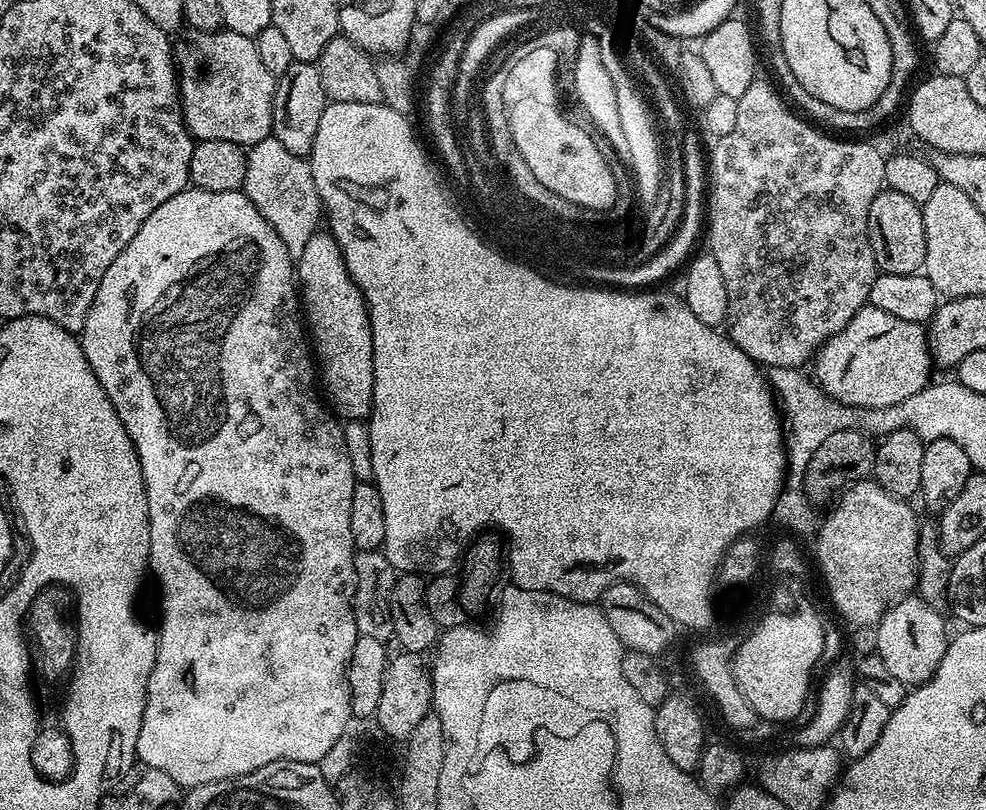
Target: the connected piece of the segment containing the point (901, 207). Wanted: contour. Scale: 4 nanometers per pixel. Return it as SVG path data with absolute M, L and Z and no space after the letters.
M885 187L883 192L870 202L868 237L874 250L875 262L880 272L888 274L914 274L920 272L926 258L926 231L923 226L924 209L906 194Z

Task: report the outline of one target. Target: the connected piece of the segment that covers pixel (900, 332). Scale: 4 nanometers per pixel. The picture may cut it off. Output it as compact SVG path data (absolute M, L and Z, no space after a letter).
M871 306L860 308L858 314L854 314L854 318L850 318L842 330L838 330L838 334L834 334L820 347L814 357L815 364L814 379L820 389L831 400L848 404L852 408L898 406L898 402L906 402L906 398L914 398L918 390L927 388L934 373L925 325L894 318L894 314L886 314L886 310Z

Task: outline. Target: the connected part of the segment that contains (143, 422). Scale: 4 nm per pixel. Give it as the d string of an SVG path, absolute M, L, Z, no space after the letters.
M187 187L184 191L174 194L174 198L166 198L146 222L134 234L134 238L114 258L114 262L102 274L98 294L94 294L94 302L86 314L86 322L78 333L82 350L86 354L86 362L90 362L90 370L102 382L102 390L110 398L114 410L118 410L118 418L122 418L122 426L126 426L126 434L134 442L134 450L142 462L142 478L146 482L146 502L150 514L150 554L148 567L151 575L156 575L156 584L160 587L160 624L158 623L158 639L156 641L156 661L154 670L150 670L150 682L146 694L146 710L142 714L142 730L138 730L138 746L136 755L139 763L145 769L161 772L180 785L181 789L197 788L203 784L213 784L219 780L233 780L239 776L250 774L262 766L275 760L293 760L319 765L321 758L349 731L348 720L353 719L350 710L350 686L348 685L348 659L354 650L354 642L358 635L352 609L352 590L356 582L356 547L354 538L350 538L350 502L354 499L354 486L358 483L354 470L350 466L350 454L346 454L343 427L334 419L333 413L326 407L321 393L318 391L318 372L314 367L314 356L310 351L310 340L306 335L306 324L302 319L302 301L298 295L298 281L294 275L294 258L289 255L284 243L275 230L262 218L258 206L250 202L243 190L238 192L211 192L201 188Z

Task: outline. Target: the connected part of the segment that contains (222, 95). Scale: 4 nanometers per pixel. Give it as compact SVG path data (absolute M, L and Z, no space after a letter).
M188 30L180 38L174 44L176 79L180 85L184 125L193 137L197 141L217 140L251 146L272 135L277 77L266 70L262 57L258 55L255 39L227 30Z

